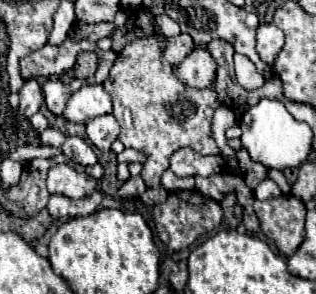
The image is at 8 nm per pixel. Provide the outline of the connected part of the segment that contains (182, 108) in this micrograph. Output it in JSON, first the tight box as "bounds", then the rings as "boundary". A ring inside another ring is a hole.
{"bounds":[104,33,220,187],"boundary":[[[154,33],[150,37],[134,39],[130,45],[126,45],[118,53],[116,63],[110,69],[110,77],[104,81],[104,89],[112,95],[112,101],[114,101],[112,115],[116,117],[116,121],[122,127],[118,139],[124,143],[124,147],[132,147],[132,149],[144,151],[148,155],[148,161],[144,163],[144,169],[142,169],[142,179],[148,187],[160,187],[160,177],[168,169],[170,155],[182,147],[190,147],[190,149],[198,151],[200,155],[218,155],[218,147],[216,147],[216,143],[212,139],[212,131],[210,131],[212,115],[214,115],[216,107],[220,105],[216,91],[212,87],[206,87],[206,89],[188,87],[174,73],[174,67],[184,57],[188,57],[192,53],[192,49],[194,49],[194,41],[188,33],[180,33],[178,37],[164,37],[164,35]]]}

